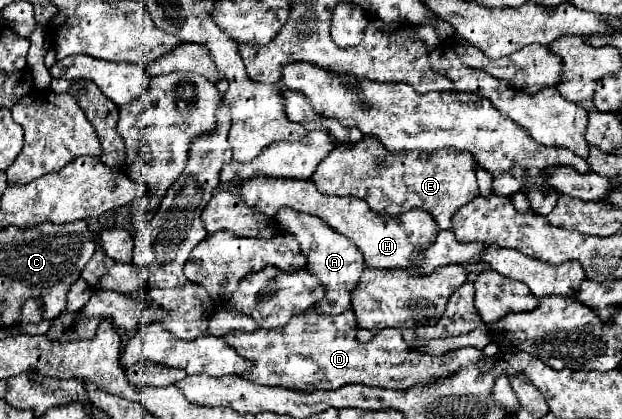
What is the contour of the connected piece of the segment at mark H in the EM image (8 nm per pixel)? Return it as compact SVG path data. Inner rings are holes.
M255 175L247 181L241 177L235 177L233 185L241 189L239 199L245 205L259 209L259 213L267 217L275 217L277 211L283 207L291 207L299 213L309 213L309 215L319 217L331 229L351 239L363 253L365 265L371 269L397 269L405 265L415 265L415 261L423 259L423 253L419 253L419 249L423 245L434 243L438 234L435 221L431 221L431 217L427 217L427 213L423 213L421 209L411 209L411 213L401 213L399 217L393 217L393 219L373 217L373 213L367 209L367 203L359 201L359 197L347 199L347 197L325 195L317 191L313 181L295 181L295 179Z

